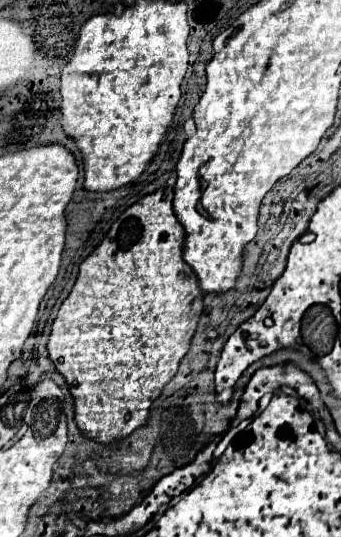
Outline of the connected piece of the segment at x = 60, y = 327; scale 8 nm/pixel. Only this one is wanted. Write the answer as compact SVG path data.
M161 187L125 209L105 239L79 265L77 281L63 301L49 335L47 351L57 371L69 383L75 399L75 423L83 435L111 443L145 425L151 403L177 373L177 365L189 351L189 341L203 313L203 291L197 275L183 259L185 229L173 213L173 189Z

